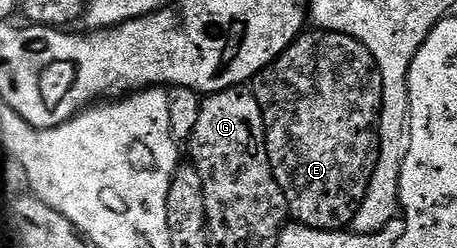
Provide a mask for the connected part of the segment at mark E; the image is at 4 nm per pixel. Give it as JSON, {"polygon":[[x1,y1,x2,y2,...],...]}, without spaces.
{"polygon":[[307,30,299,35,268,68,262,68,250,81,249,87,257,98,257,106,261,106,265,138,267,139,267,153,273,174,277,178,277,186,285,194,285,202,290,219,296,224,304,224,313,230,322,232,337,232,348,227,347,224,355,215,360,215,360,208,369,190,370,178,373,177,374,167,377,166,379,156,379,119,382,108,382,78,377,62,361,42,352,36,340,32,324,32,322,30]]}

